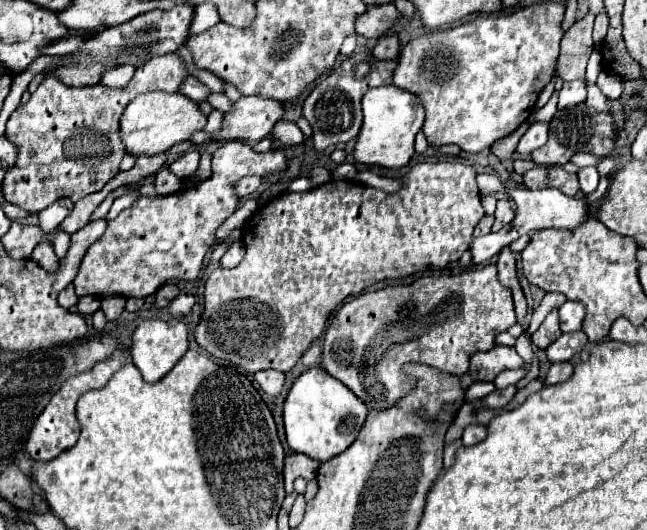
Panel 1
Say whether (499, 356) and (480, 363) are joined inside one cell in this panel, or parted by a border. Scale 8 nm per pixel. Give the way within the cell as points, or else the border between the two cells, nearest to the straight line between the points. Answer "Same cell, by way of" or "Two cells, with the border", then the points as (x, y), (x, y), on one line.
Same cell, by way of (493, 363)

